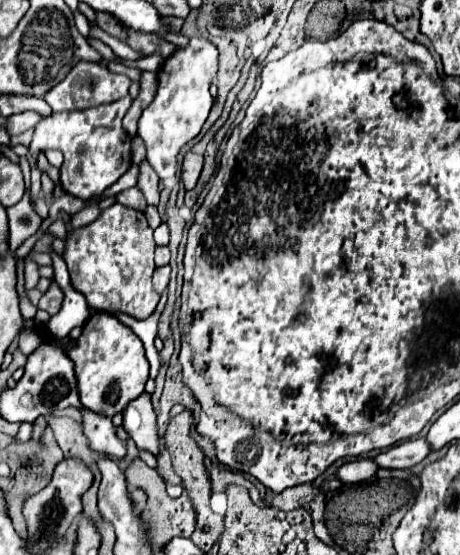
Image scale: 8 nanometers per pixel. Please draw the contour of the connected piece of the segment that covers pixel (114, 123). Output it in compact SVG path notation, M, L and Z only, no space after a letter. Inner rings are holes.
M129 95L125 99L101 105L101 107L91 107L87 111L71 111L71 113L51 113L49 117L43 117L43 121L35 127L33 133L33 143L29 147L29 151L33 155L47 151L47 149L61 149L63 151L63 165L61 165L61 187L65 193L79 197L83 201L91 201L91 199L99 199L103 195L103 191L107 187L111 187L132 164L131 145L129 135L125 133L125 129L121 127L121 119L129 109Z

